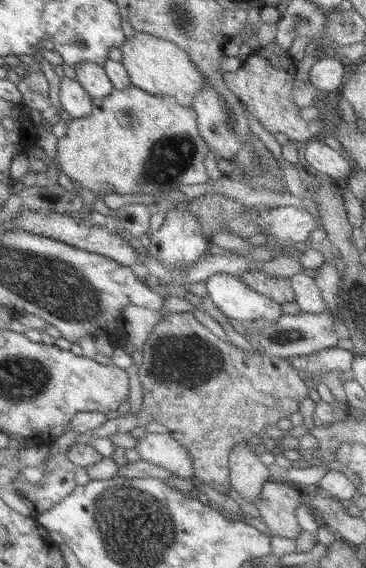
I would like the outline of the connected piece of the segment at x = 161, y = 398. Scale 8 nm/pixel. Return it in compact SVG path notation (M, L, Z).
M191 312L172 313L164 317L149 334L143 349L137 351L137 359L143 392L139 412L107 420L91 433L80 434L74 444L88 444L91 437L101 435L110 438L113 433L130 432L149 424L163 425L167 433L188 450L192 460L192 476L221 494L227 495L231 489L228 456L232 447L252 440L267 428L277 427L281 418L287 419L298 412L301 401L308 398L309 385L301 379L299 370L289 365L288 360L269 358L267 355L258 359L255 354L223 342L199 323Z

